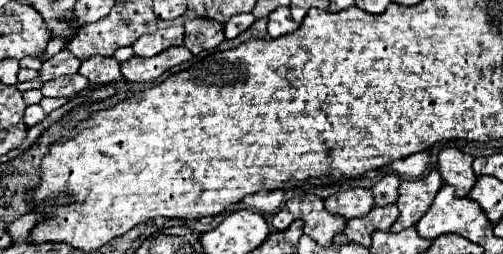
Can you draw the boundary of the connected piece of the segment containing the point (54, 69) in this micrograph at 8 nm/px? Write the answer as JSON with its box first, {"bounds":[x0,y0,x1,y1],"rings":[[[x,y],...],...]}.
{"bounds":[16,49,80,92],"rings":[[[64,49],[58,55],[54,55],[52,59],[46,59],[42,63],[38,80],[17,83],[16,87],[21,92],[29,89],[40,89],[44,81],[52,81],[52,79],[62,77],[62,75],[78,73],[78,69],[80,69],[80,61],[76,57],[72,57],[72,53],[68,49]]]}

